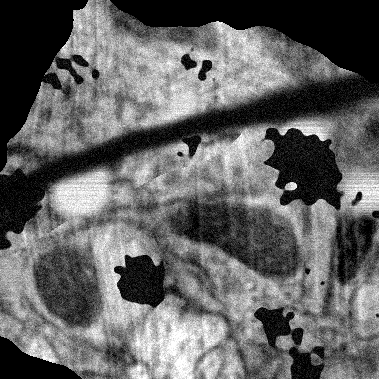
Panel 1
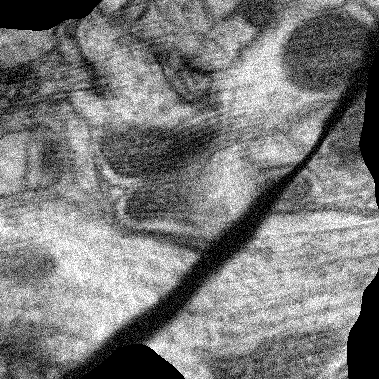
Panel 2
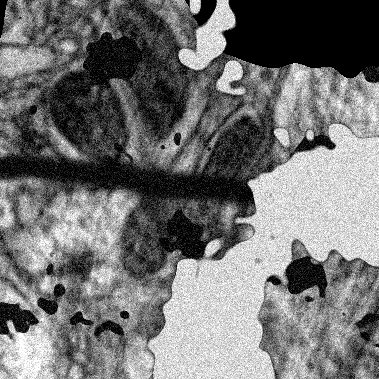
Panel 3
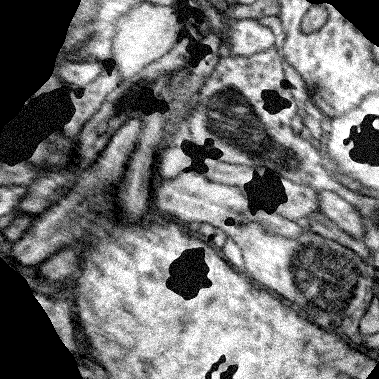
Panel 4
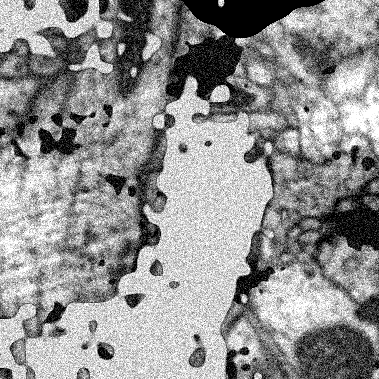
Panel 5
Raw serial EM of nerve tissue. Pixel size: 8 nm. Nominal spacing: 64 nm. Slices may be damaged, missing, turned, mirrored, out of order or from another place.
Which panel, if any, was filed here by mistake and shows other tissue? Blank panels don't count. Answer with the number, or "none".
none

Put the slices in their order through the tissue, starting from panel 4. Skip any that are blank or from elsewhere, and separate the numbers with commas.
4, 1, 5, 2, 3

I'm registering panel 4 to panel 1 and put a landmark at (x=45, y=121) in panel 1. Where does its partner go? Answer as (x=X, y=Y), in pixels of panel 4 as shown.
(x=352, y=371)

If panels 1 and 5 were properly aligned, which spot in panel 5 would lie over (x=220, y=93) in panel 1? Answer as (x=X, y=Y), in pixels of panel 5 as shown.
(x=46, y=245)

